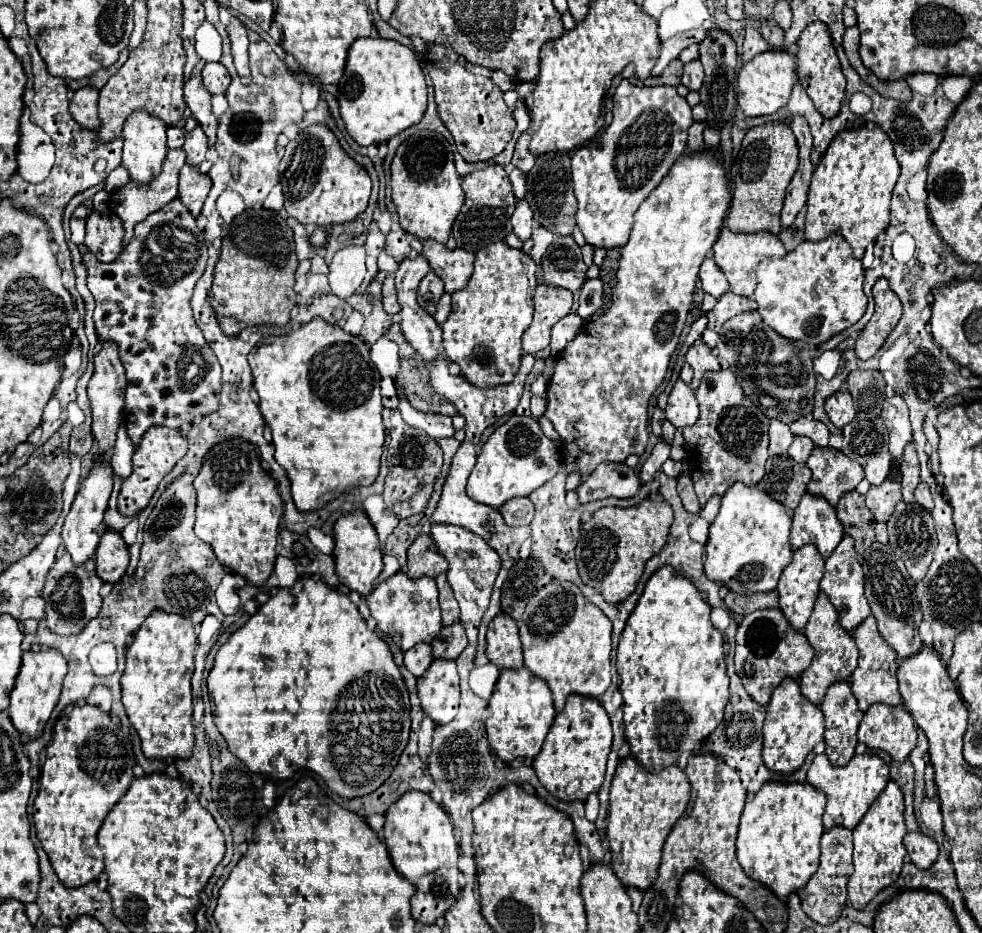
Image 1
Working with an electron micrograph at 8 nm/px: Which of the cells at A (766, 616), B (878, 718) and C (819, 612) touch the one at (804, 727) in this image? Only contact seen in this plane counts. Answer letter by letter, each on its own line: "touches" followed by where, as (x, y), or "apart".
A: touches (778, 685)
B: apart
C: touches (805, 695)

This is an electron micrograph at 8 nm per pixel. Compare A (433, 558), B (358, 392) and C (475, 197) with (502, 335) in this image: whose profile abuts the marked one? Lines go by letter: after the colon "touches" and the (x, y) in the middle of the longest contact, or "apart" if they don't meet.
A: apart
B: apart
C: touches (490, 243)

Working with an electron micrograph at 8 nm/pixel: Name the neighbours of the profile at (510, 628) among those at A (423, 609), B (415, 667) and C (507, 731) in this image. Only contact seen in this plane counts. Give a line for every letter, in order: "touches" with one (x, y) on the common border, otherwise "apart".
A: apart
B: apart
C: touches (512, 668)

